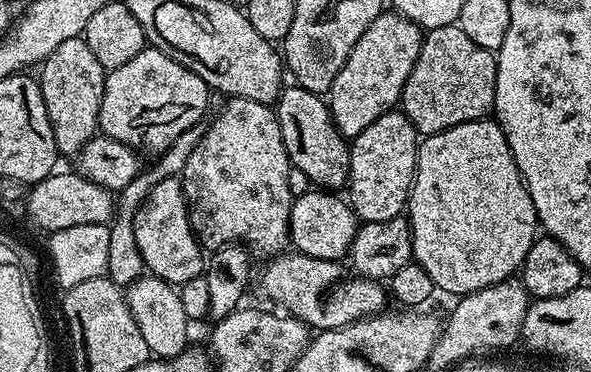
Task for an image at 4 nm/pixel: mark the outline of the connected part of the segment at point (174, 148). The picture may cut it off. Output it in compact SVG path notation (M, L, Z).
M201 121L194 124L188 131L181 132L180 135L173 140L169 148L163 150L160 159L152 166L150 164L138 173L137 177L132 179L128 186L120 189L115 198L115 215L109 224L108 239L108 267L106 275L113 279L118 285L127 287L131 285L139 277L143 276L145 266L143 257L136 243L136 233L134 233L134 219L136 211L145 201L145 197L150 193L152 188L156 187L162 181L181 176L184 167L187 166L188 158L196 149L196 144L200 143L200 139L207 133L208 123Z

